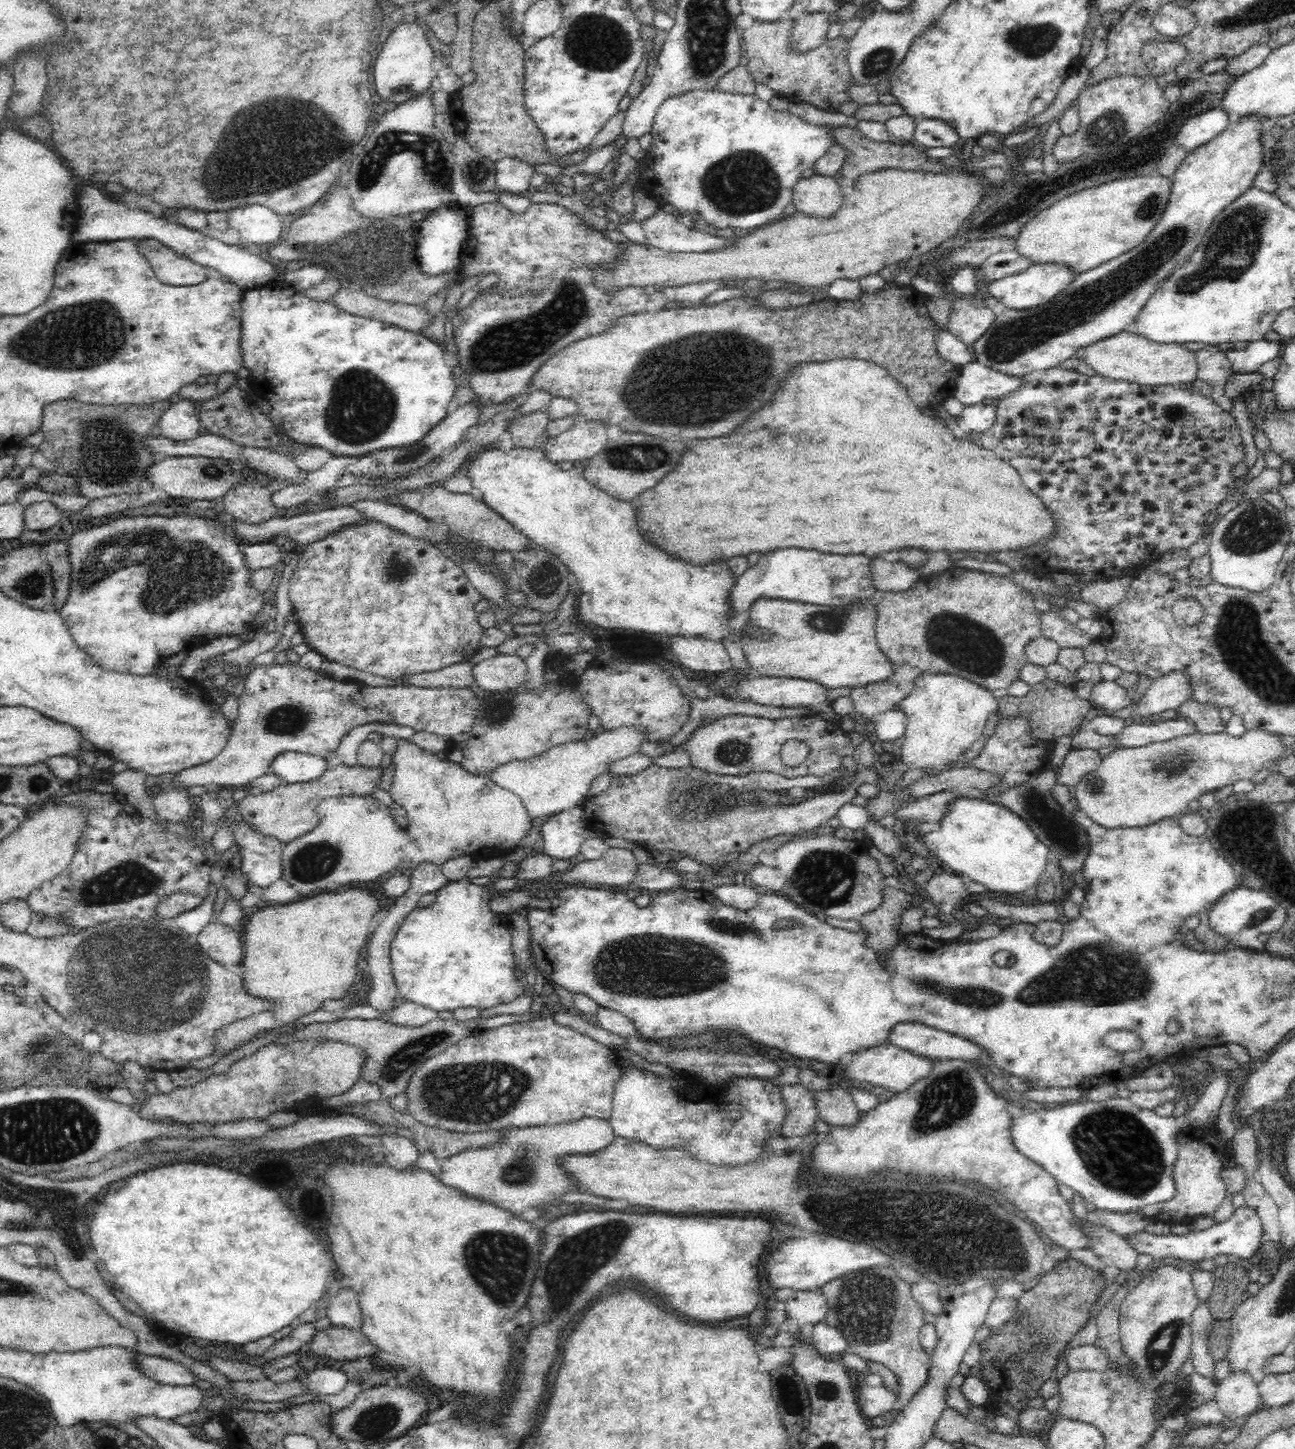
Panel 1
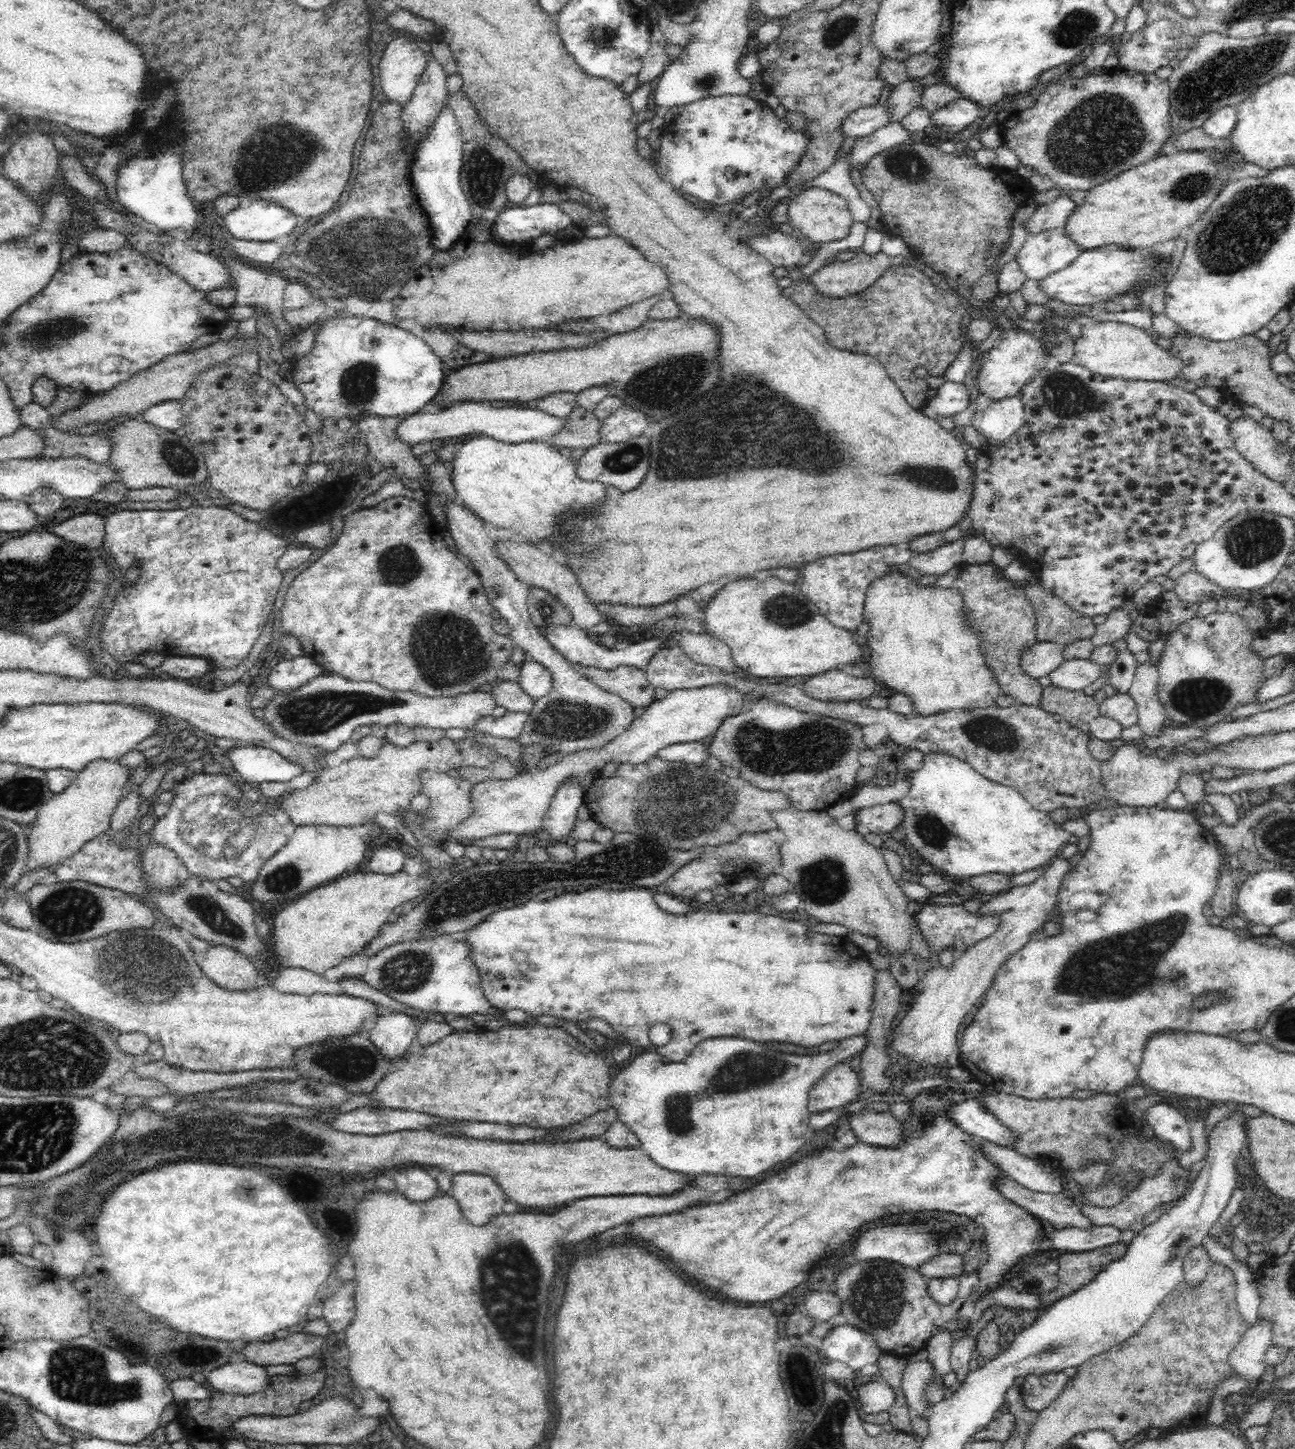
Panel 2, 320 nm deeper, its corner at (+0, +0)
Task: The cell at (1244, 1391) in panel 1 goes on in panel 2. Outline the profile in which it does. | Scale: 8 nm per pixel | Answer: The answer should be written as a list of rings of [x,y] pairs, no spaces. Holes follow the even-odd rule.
[[[1256,1322],[1252,1328],[1247,1328],[1246,1332],[1242,1335],[1240,1342],[1232,1349],[1228,1357],[1228,1364],[1231,1368],[1232,1376],[1244,1380],[1248,1387],[1254,1382],[1258,1382],[1262,1378],[1262,1374],[1269,1370],[1265,1363],[1266,1349],[1271,1345],[1271,1324],[1269,1322]]]

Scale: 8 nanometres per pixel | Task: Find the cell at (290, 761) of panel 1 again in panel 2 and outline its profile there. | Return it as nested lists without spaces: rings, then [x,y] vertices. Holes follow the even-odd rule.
[[[236,747],[226,754],[232,766],[248,783],[287,783],[304,774],[304,767],[264,747]]]

